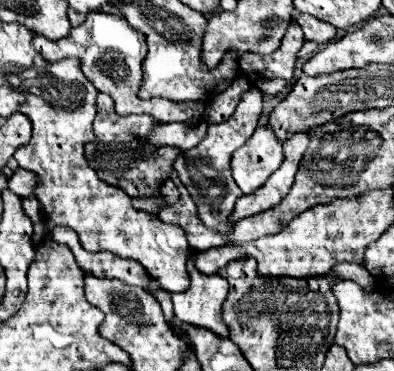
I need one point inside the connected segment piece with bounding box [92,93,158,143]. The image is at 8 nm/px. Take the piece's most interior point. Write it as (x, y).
(108, 127)

